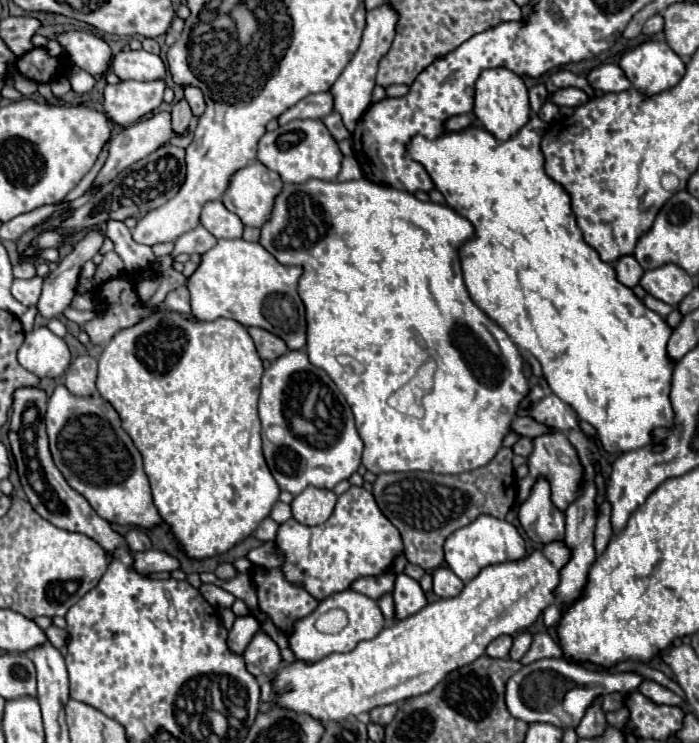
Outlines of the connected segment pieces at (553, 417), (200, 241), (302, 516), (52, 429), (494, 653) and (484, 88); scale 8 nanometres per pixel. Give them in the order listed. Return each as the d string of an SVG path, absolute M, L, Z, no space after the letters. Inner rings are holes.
M554 393L546 395L542 401L538 401L530 411L528 417L534 417L534 421L560 429L560 431L570 431L578 427L578 415L574 413L574 409L564 403L560 397L556 397Z
M202 225L194 227L192 231L180 235L174 243L174 255L180 255L180 253L206 253L208 249L212 249L216 245L216 237L206 231Z
M306 487L296 499L292 501L292 517L308 527L322 525L336 507L336 495L328 489Z
M58 385L48 399L46 427L54 463L72 489L88 499L92 509L106 521L122 527L154 529L162 517L152 501L142 453L122 429L120 415L100 395L78 397Z
M502 635L502 637L494 639L494 641L486 647L486 655L488 655L488 657L500 657L500 659L504 659L504 657L508 657L510 647L512 647L512 637L510 637L510 635Z
M506 67L486 69L476 81L474 87L474 115L478 121L498 139L512 137L526 121L530 119L530 105L528 105L528 91L520 75Z

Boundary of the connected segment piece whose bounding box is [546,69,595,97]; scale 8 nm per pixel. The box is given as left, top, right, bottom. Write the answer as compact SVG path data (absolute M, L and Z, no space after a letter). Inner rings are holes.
M560 69L560 71L552 73L548 77L548 81L546 81L546 87L548 87L548 93L554 93L554 89L562 89L562 87L578 87L584 90L589 97L593 97L595 94L582 75L574 75L574 73L566 71L566 69Z

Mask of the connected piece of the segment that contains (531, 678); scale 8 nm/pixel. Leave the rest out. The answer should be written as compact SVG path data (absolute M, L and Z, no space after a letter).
M542 659L524 665L506 681L506 707L512 717L526 723L550 723L556 727L576 727L596 699L608 693L628 695L636 691L646 677L638 673L598 673L566 659Z

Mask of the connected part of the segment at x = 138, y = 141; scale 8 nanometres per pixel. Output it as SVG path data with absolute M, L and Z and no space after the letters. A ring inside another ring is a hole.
M156 113L150 119L138 121L122 131L116 131L110 139L110 149L104 167L96 175L94 187L110 183L118 173L136 161L154 153L162 143L168 143L174 137L170 129L170 113Z

